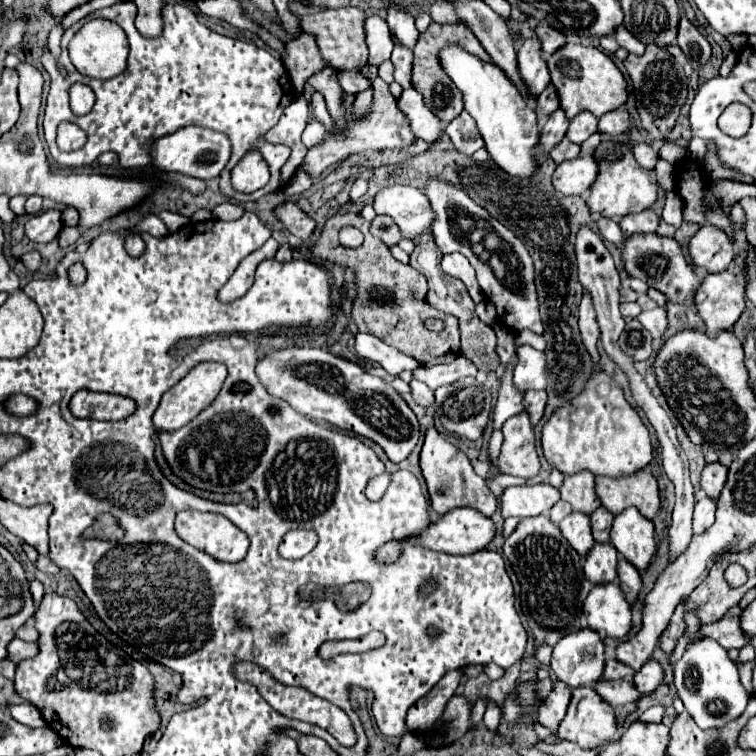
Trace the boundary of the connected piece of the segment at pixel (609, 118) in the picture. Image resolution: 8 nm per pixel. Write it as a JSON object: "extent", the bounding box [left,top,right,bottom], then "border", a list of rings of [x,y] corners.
{"extent":[598,108,630,134],"border":[[[616,108],[614,112],[606,112],[606,116],[600,116],[598,120],[598,130],[606,132],[606,134],[620,134],[620,132],[628,132],[630,130],[630,116],[628,110]]]}

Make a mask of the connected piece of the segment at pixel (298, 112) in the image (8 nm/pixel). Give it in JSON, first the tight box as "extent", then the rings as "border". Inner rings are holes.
{"extent":[264,94,308,184],"border":[[[298,94],[296,100],[290,106],[286,106],[278,124],[274,128],[270,128],[270,132],[266,132],[266,136],[264,136],[272,144],[286,144],[292,148],[292,156],[286,162],[286,166],[282,168],[282,184],[286,184],[290,180],[296,166],[306,156],[306,146],[300,140],[300,134],[302,134],[306,122],[308,122],[308,100],[302,94]]]}

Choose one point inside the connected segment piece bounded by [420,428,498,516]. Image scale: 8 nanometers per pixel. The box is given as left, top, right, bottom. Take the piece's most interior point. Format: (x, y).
(452, 482)

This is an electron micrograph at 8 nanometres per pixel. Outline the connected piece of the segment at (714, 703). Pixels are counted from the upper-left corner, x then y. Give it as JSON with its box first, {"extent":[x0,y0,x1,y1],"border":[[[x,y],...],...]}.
{"extent":[674,636,750,728],"border":[[[702,636],[686,646],[682,658],[674,664],[674,684],[680,700],[700,728],[720,728],[738,718],[750,698],[738,678],[736,664],[728,658],[728,652],[708,636]]]}

